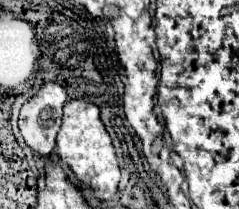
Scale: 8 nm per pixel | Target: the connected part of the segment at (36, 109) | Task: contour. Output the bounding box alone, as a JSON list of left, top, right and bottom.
[18,82,66,156]

